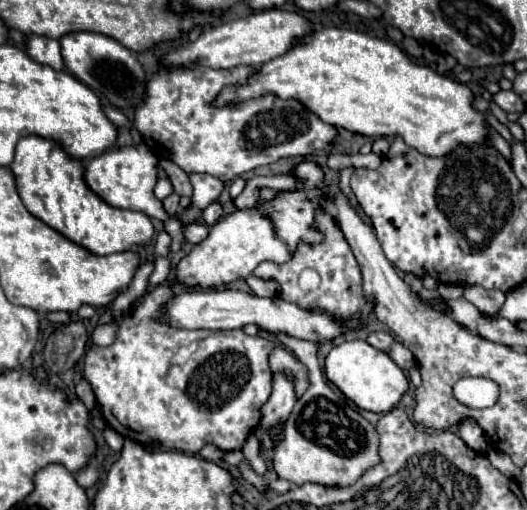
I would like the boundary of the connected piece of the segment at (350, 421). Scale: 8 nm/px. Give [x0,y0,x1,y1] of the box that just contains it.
[272,334,378,486]

